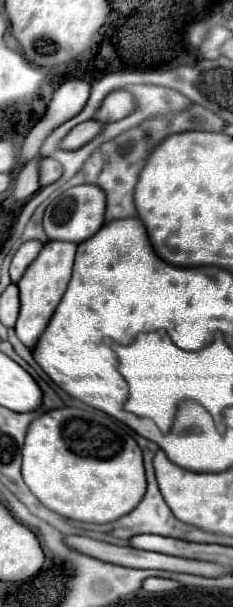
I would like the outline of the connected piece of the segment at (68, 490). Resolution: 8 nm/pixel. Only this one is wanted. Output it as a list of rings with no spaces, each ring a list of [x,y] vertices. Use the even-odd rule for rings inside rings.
[[[59,408],[41,414],[31,422],[23,446],[23,480],[29,490],[39,498],[49,510],[89,524],[107,524],[119,520],[123,514],[131,512],[145,490],[145,468],[141,448],[129,434],[129,428],[111,418],[109,414],[95,408]]]

